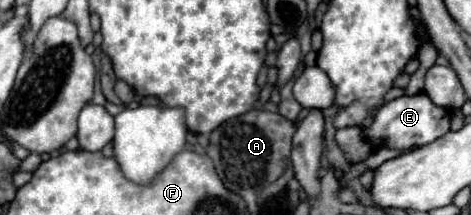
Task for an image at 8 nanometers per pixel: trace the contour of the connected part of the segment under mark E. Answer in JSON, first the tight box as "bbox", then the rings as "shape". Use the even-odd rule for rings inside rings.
{"bbox":[363,93,451,149],"shape":[[[425,93],[413,95],[413,97],[397,97],[389,103],[385,103],[377,115],[375,121],[369,129],[363,131],[365,139],[385,139],[385,145],[391,149],[409,149],[413,145],[429,145],[433,139],[445,135],[449,131],[449,121],[451,121],[451,111],[445,107],[435,105]]]}

